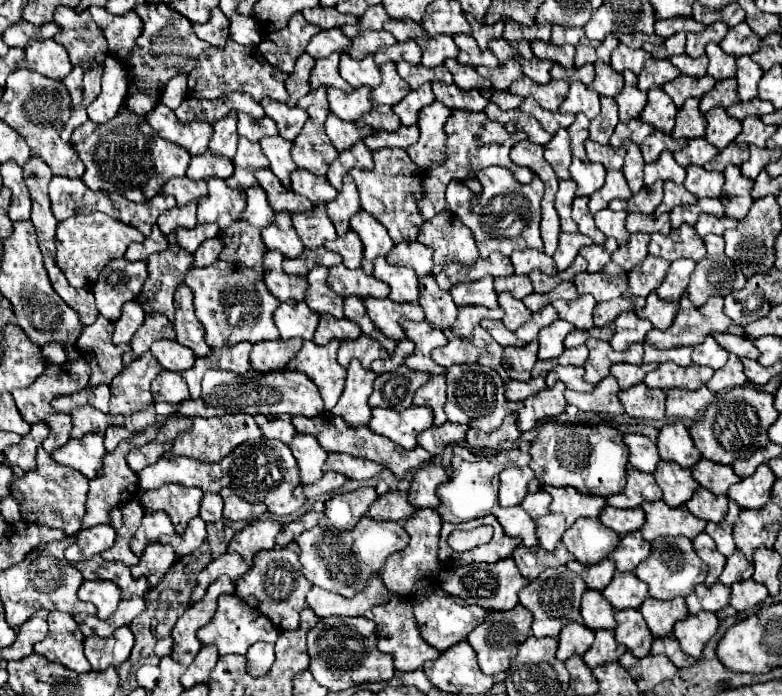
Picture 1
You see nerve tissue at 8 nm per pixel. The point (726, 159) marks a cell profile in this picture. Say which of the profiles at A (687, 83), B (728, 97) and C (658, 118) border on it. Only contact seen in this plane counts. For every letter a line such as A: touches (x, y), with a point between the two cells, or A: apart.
A: apart
B: apart
C: apart

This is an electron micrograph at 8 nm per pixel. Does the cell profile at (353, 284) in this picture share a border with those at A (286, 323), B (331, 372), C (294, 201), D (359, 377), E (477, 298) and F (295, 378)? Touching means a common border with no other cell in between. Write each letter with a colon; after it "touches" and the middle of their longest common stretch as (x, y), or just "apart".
A: apart
B: apart
C: apart
D: apart
E: apart
F: apart

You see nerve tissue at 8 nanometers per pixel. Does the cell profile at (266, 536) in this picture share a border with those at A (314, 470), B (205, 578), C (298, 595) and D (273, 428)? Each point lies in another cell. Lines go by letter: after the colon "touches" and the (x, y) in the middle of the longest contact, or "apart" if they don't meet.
A: apart
B: touches (241, 557)
C: touches (259, 551)
D: apart

